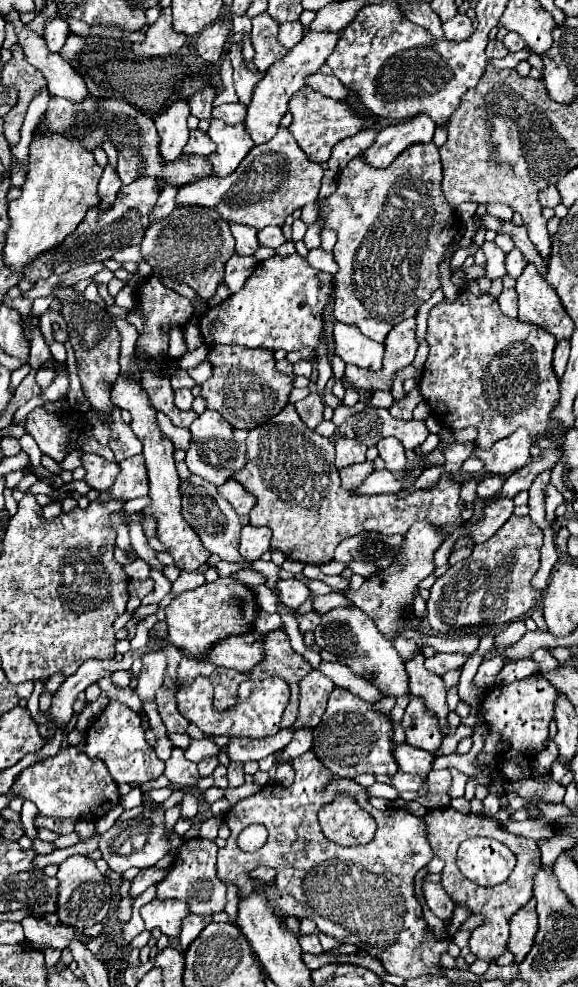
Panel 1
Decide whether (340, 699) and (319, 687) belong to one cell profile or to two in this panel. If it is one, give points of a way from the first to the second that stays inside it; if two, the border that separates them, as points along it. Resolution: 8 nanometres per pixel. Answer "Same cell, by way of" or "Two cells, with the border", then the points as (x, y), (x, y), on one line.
Two cells, with the border (313, 729), (315, 729), (319, 725), (319, 722), (321, 722), (321, 718), (325, 713), (330, 695), (333, 693), (333, 690), (336, 687)

